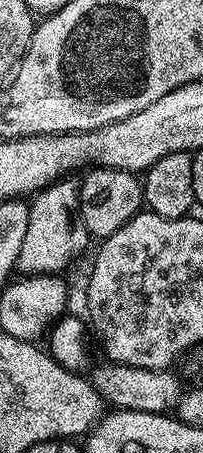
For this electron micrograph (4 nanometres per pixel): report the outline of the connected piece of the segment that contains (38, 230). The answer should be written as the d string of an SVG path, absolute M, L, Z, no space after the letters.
M59 179L53 181L47 189L33 194L29 202L28 231L24 234L24 243L20 247L20 255L16 266L22 275L58 275L62 268L92 241L90 232L84 227L82 218L78 216L77 180Z

